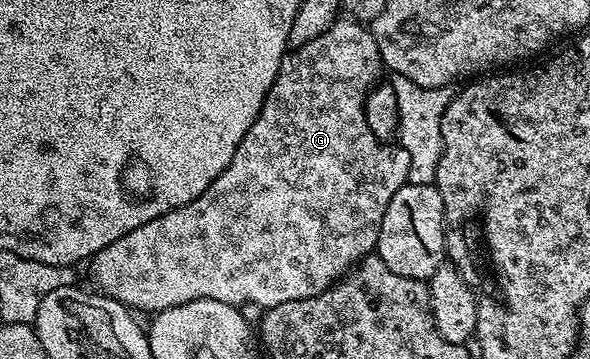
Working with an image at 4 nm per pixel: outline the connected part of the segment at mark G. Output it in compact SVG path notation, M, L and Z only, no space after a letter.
M357 20L334 22L332 28L324 32L324 36L316 36L316 40L308 40L308 44L287 53L280 64L280 72L276 72L276 80L260 108L260 116L252 124L252 128L248 128L244 140L240 140L236 156L232 156L232 164L228 164L228 168L224 168L224 172L220 172L220 176L216 176L210 187L200 196L196 196L196 200L164 216L156 216L156 220L148 220L148 224L140 224L140 228L120 236L120 240L108 244L108 248L100 248L100 252L96 252L88 262L90 278L94 281L93 289L99 294L105 294L107 298L114 298L131 311L157 312L188 304L192 300L220 300L224 304L237 307L251 302L269 308L276 304L288 304L288 300L308 300L334 285L346 271L353 270L360 259L377 247L384 212L388 212L392 196L396 196L396 192L400 192L400 188L407 185L408 152L404 152L400 144L383 144L379 138L372 136L371 130L368 129L368 120L364 120L364 104L368 92L378 85L383 74L380 48L374 35Z

